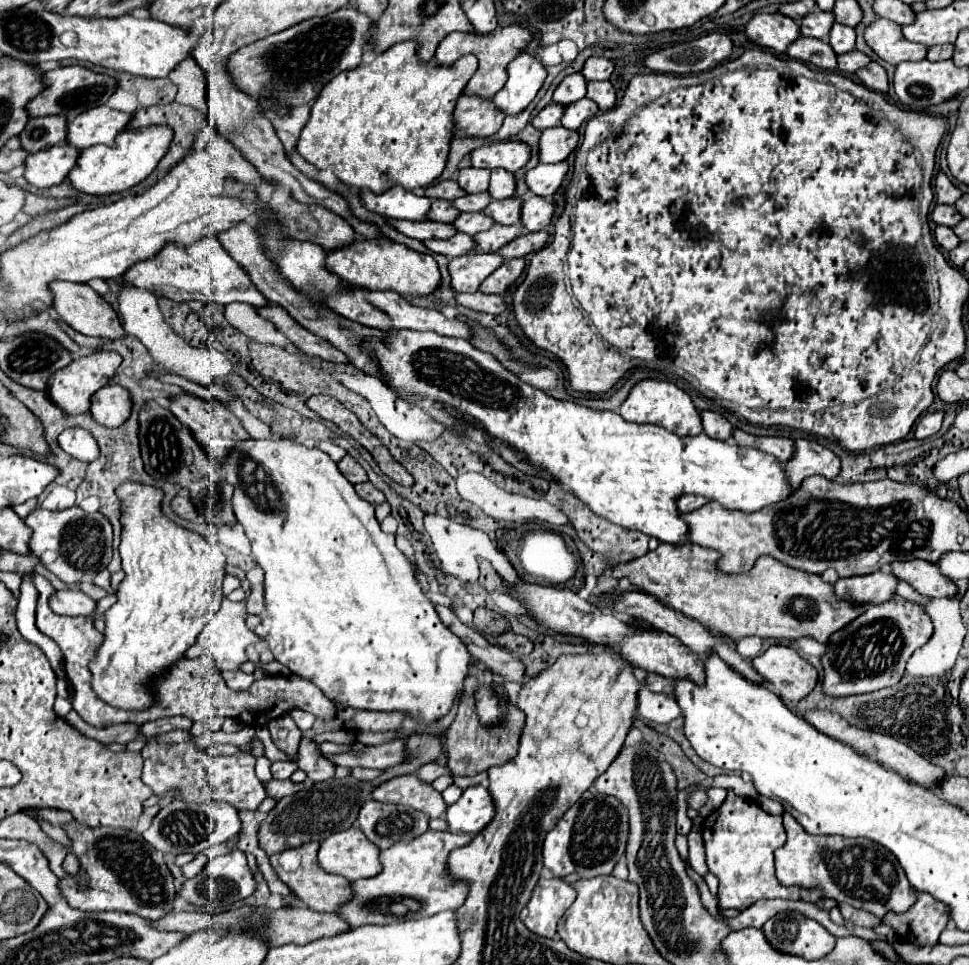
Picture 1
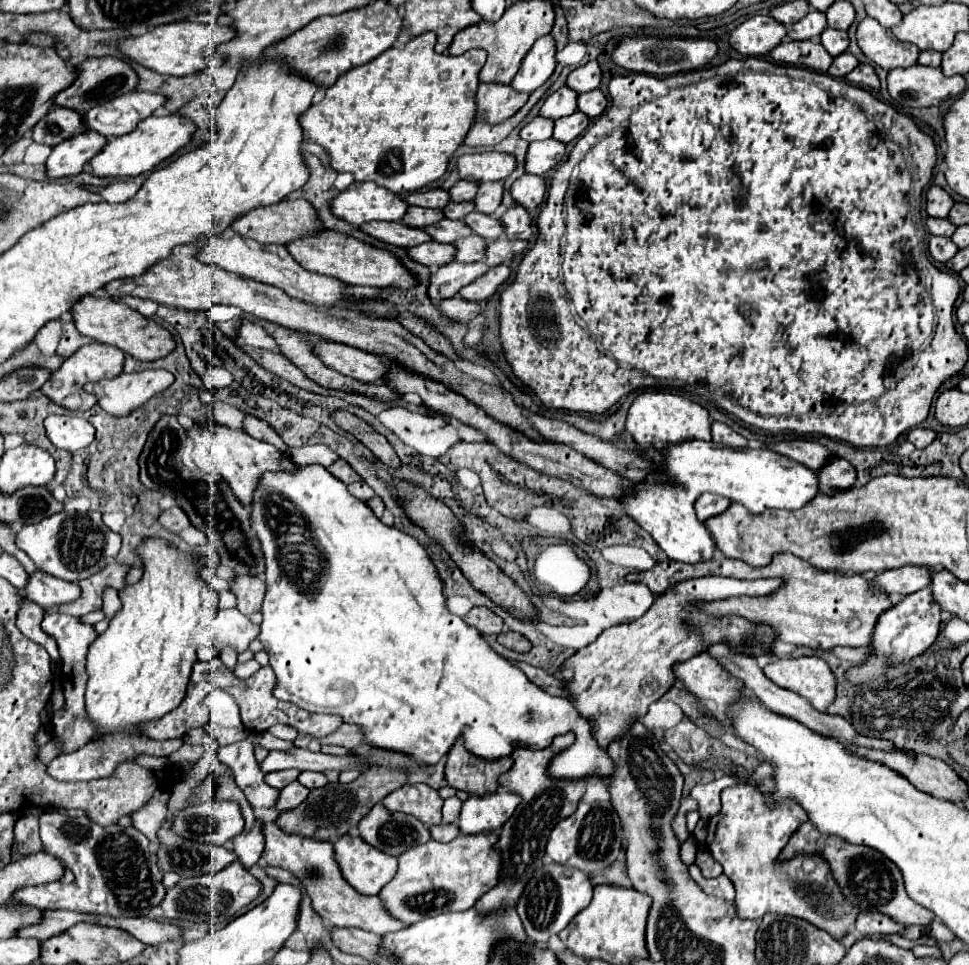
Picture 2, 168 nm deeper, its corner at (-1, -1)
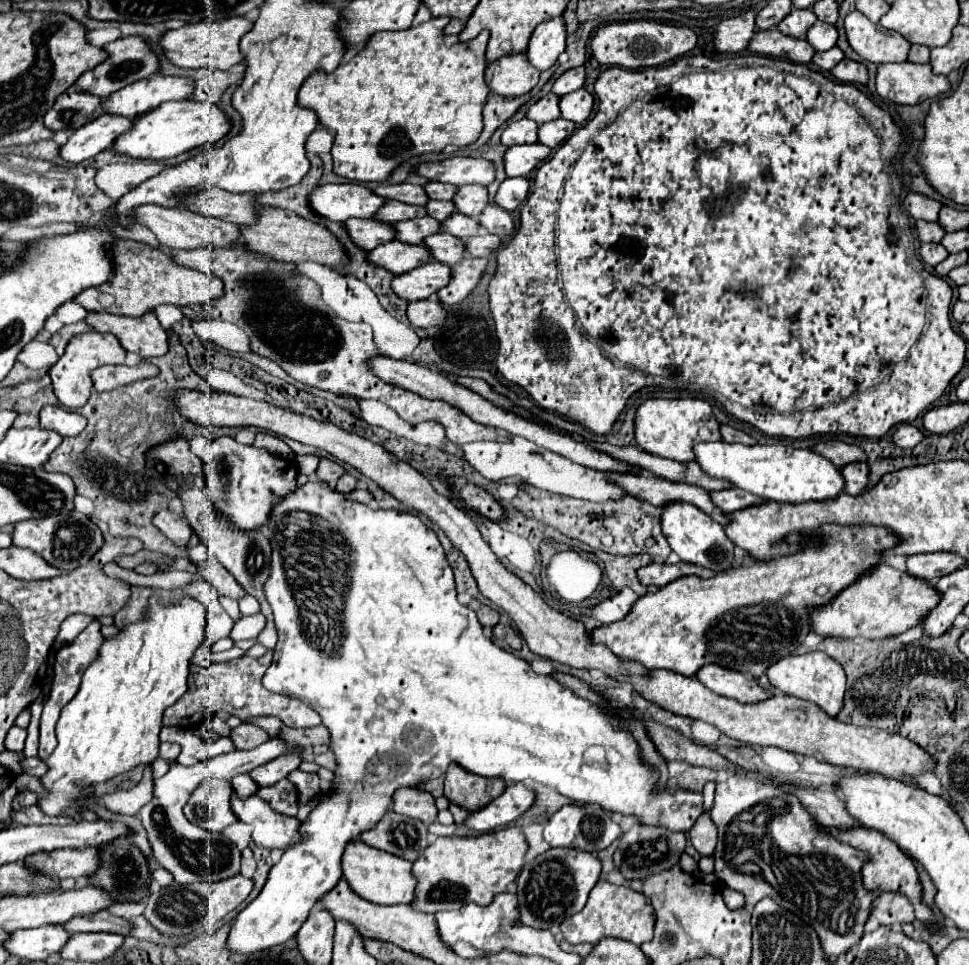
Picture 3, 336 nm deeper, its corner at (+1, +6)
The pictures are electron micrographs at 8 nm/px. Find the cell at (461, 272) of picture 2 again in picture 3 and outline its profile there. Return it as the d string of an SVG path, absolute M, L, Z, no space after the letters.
M427 261L409 273L397 275L391 281L391 289L405 301L421 301L429 299L435 291L439 291L439 287L445 287L447 279L451 279L449 267L443 267L443 263Z

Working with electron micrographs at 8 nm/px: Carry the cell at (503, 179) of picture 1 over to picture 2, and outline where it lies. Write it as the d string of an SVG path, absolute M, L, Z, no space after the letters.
M483 182L475 196L475 210L493 214L503 198L503 182Z

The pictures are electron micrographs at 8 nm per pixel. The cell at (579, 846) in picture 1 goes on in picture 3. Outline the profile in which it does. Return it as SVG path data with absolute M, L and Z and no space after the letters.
M575 803L563 805L545 825L545 841L551 847L575 847L589 853L599 853L609 847L615 839L621 837L621 829L613 823L609 811L601 811L601 807L579 807Z

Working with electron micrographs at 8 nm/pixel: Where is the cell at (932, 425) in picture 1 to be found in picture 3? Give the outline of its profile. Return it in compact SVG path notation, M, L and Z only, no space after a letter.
M899 425L897 431L893 433L893 443L901 449L915 447L921 439L923 439L923 433L913 425Z

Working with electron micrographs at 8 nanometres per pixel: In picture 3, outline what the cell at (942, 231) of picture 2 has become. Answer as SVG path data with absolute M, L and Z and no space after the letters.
M917 221L915 229L917 229L917 235L919 235L921 243L939 243L943 239L943 235L945 235L945 231L937 223Z

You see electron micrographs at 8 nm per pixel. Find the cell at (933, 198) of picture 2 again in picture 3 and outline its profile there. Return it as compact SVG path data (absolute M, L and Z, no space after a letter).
M909 193L909 195L903 199L903 207L907 209L907 213L909 213L913 219L937 221L941 203L929 199L929 197L925 197L925 195L919 195L919 193Z

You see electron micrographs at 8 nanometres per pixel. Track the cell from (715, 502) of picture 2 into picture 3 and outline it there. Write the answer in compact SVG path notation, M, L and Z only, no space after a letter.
M741 489L715 491L715 493L711 493L711 499L713 499L713 503L715 503L719 509L723 509L725 513L733 513L733 511L739 511L739 509L755 507L755 505L761 505L761 503L767 501L767 499L763 499L763 497L757 497L757 495L747 493L747 491L741 491Z

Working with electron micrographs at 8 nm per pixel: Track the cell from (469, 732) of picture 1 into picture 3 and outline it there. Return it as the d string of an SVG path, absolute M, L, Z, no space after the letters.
M449 767L445 775L445 797L449 803L455 803L469 813L479 811L495 797L505 791L505 783L501 779L483 779L479 775L465 773L461 767Z

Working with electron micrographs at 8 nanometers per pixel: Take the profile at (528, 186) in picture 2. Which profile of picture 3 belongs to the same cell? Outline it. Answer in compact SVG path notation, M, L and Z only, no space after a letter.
M511 177L499 185L495 193L495 203L505 211L515 211L525 201L527 193L529 193L529 181L525 177Z

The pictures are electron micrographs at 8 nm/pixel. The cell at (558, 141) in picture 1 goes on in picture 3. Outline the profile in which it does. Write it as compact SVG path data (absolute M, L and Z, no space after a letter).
M541 143L509 147L503 155L505 175L507 177L525 177L525 175L529 175L531 169L535 169L541 161L545 161L549 157L549 153L551 153L551 149L543 147Z

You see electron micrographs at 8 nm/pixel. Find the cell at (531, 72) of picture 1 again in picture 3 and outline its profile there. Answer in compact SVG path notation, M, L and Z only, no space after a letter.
M553 17L537 25L529 39L527 55L529 63L539 71L545 71L555 65L559 53L565 51L565 21L563 17Z

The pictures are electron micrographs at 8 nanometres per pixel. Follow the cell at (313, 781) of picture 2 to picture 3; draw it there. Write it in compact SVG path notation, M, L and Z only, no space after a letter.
M295 769L295 771L291 771L291 775L287 775L287 779L295 785L301 805L309 803L315 795L321 793L317 773L305 773L305 771L301 771L301 769Z

